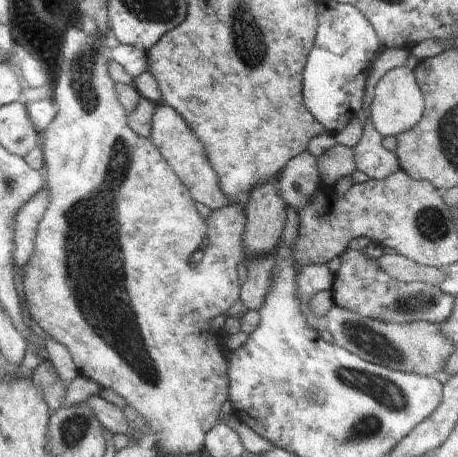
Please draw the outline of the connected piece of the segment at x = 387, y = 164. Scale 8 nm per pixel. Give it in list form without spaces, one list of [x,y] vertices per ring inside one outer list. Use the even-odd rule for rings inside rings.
[[[367,118],[364,122],[362,138],[353,151],[355,167],[371,179],[382,180],[400,170],[397,156],[382,145],[382,139],[383,136]]]

